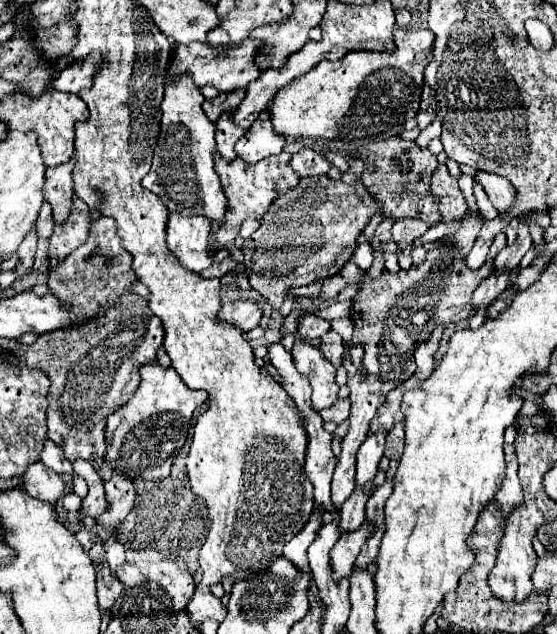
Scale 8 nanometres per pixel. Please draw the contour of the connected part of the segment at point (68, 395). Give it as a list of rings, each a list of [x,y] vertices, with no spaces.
[[[124,293],[116,309],[100,315],[98,321],[90,321],[86,329],[42,333],[36,343],[22,345],[16,351],[16,357],[30,369],[42,369],[50,377],[50,389],[60,389],[60,393],[48,393],[48,439],[62,447],[64,459],[70,463],[86,459],[94,467],[102,465],[106,417],[136,391],[142,353],[144,365],[156,363],[156,351],[162,341],[162,323],[150,313],[146,299],[136,293]]]

